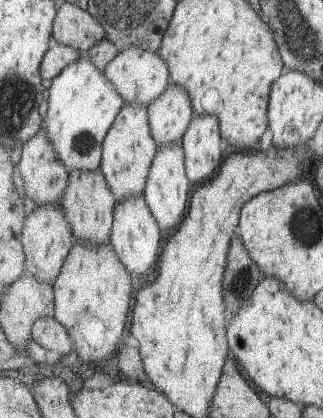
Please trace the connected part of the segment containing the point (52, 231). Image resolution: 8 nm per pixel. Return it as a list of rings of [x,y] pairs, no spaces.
[[[62,203],[35,207],[25,222],[23,238],[27,255],[26,271],[42,282],[53,284],[63,270],[69,252],[76,242],[74,231]]]

